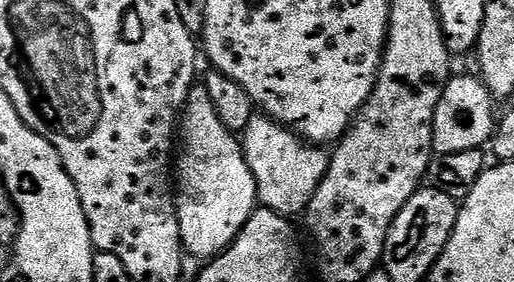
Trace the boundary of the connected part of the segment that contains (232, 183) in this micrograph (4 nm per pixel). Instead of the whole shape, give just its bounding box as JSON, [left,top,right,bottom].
[175,86,259,258]

